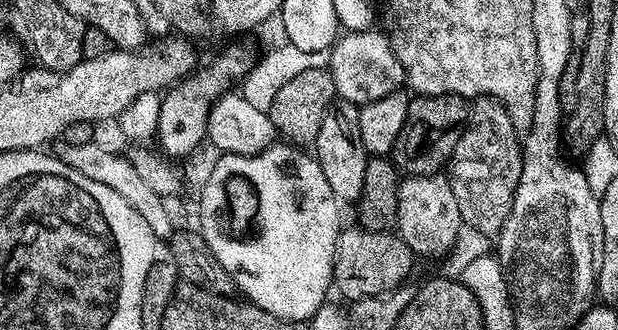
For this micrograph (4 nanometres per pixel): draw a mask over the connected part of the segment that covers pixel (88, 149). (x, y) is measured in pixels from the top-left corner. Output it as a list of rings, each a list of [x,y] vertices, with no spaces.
[[[63,141],[61,145],[62,147],[56,150],[56,157],[64,164],[68,164],[68,168],[76,168],[80,176],[88,176],[88,180],[96,180],[96,184],[104,188],[112,188],[112,192],[120,192],[120,196],[124,196],[124,200],[128,200],[128,204],[132,204],[132,208],[136,208],[136,212],[140,212],[140,216],[148,220],[148,228],[151,229],[153,237],[166,240],[175,233],[174,218],[166,207],[167,199],[161,194],[152,192],[152,187],[136,173],[136,168],[132,168],[125,153],[118,151],[117,154],[106,146],[98,146],[97,141],[88,144],[72,144]]]

